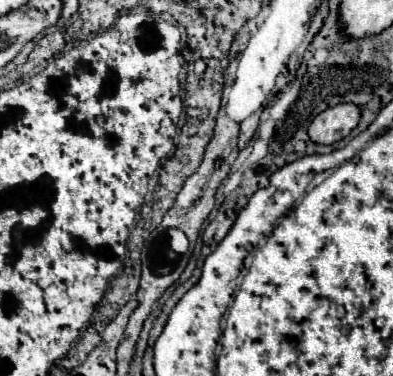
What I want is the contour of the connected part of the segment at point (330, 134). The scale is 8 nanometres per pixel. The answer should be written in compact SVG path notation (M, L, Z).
M338 104L334 108L328 108L326 112L320 112L310 128L308 136L316 144L334 144L342 138L346 138L358 124L360 112L354 104Z

